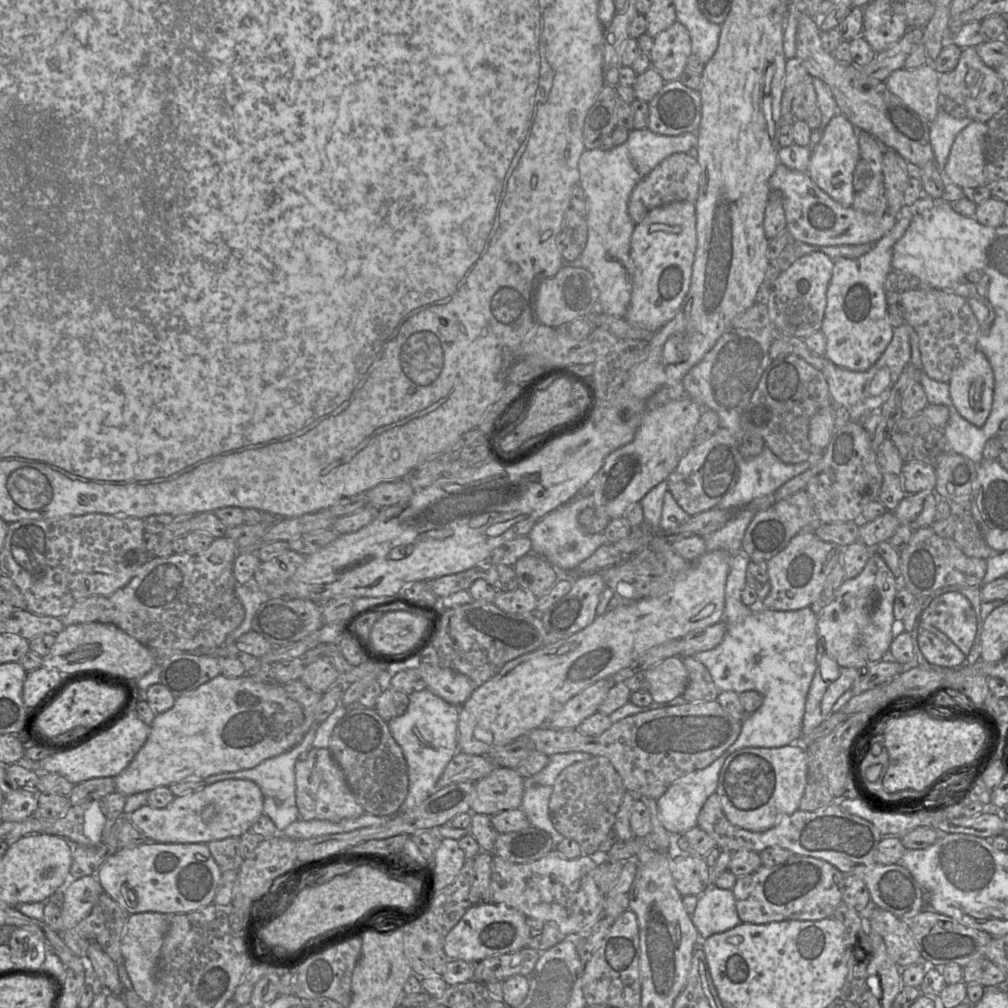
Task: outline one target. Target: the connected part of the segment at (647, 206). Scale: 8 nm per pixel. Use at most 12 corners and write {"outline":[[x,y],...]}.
{"outline":[[687,153],[664,158],[632,190],[636,224],[653,208],[694,202],[700,166]]}

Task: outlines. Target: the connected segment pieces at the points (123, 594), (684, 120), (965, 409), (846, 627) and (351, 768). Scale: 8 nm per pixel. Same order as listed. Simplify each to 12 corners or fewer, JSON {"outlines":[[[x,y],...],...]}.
{"outlines":[[[231,538],[152,555],[65,627],[114,624],[159,661],[217,648],[245,617]],[[678,80],[648,101],[647,129],[676,136],[700,126],[700,93]],[[977,350],[948,385],[958,413],[982,426],[994,388],[986,356]],[[873,554],[817,613],[802,736],[889,655],[897,578]],[[348,706],[328,749],[364,811],[396,813],[408,764],[375,710]]]}

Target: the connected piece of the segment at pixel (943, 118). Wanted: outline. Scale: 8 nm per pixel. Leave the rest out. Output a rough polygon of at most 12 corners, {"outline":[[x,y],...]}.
{"outline":[[939,111],[930,122],[930,143],[942,169],[969,117]]}

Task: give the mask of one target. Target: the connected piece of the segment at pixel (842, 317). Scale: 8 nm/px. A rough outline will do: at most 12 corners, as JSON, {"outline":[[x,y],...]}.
{"outline":[[914,216],[856,259],[836,258],[824,356],[863,372],[892,339],[884,282]]}

